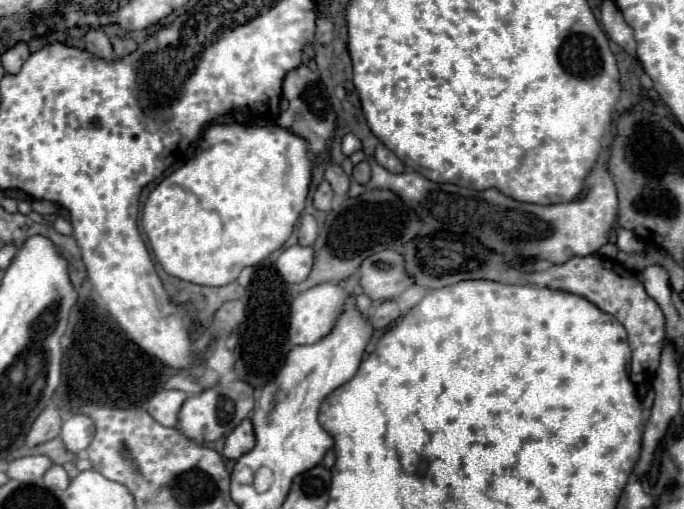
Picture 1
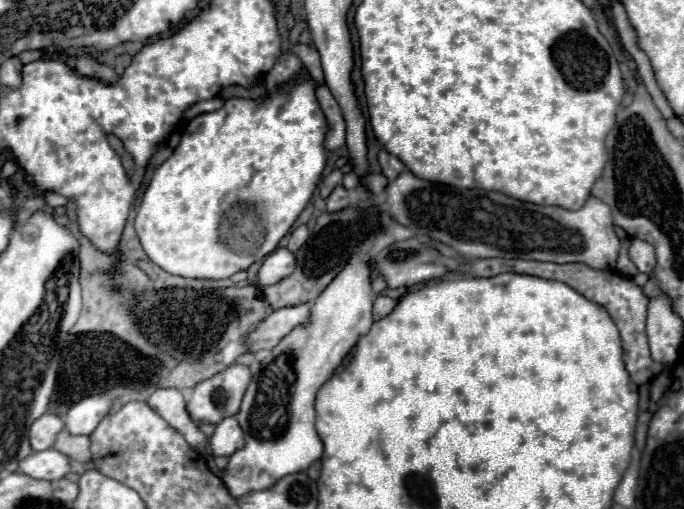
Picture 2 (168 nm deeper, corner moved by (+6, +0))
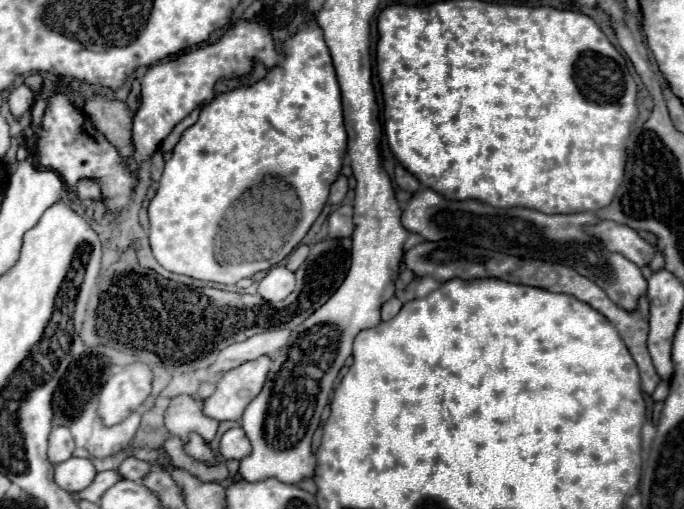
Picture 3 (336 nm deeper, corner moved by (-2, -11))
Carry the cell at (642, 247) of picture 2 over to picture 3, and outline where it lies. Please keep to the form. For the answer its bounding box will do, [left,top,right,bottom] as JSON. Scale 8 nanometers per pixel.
[586,220,656,266]

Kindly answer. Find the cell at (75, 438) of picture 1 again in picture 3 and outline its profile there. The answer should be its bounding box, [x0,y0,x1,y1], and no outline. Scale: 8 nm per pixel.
[96,362,152,426]

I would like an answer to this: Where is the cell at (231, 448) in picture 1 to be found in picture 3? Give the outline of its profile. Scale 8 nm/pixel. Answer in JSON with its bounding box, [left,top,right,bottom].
[220,428,250,460]

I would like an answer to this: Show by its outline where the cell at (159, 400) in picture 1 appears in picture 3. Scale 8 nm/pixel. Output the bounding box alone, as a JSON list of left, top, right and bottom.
[164,396,218,442]

